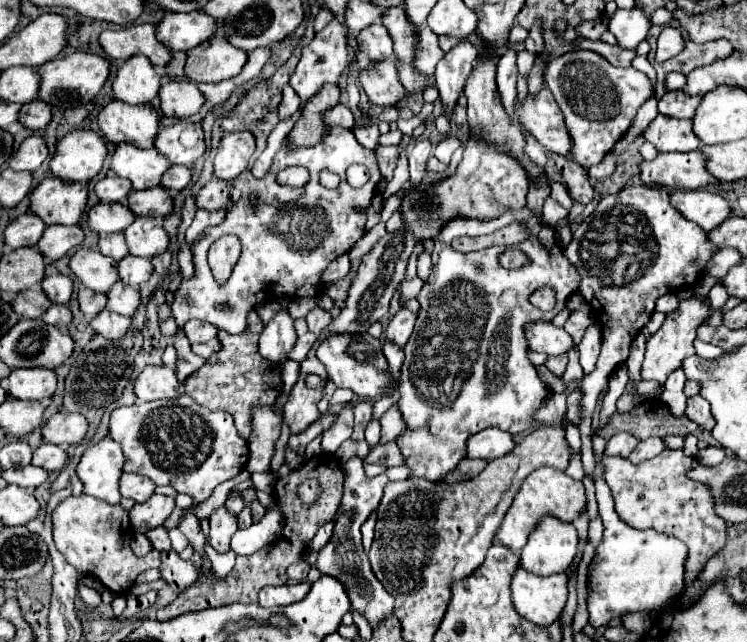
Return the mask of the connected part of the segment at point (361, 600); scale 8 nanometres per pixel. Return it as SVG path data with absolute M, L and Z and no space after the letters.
M351 458L345 464L345 492L341 500L341 514L335 522L335 532L329 544L319 552L319 560L315 568L323 574L329 574L333 578L339 578L351 598L353 610L359 610L367 616L371 626L377 626L387 614L393 612L393 596L381 586L381 582L375 578L371 572L367 554L363 552L361 546L361 526L369 518L369 514L379 506L381 502L381 492L387 484L387 476L375 476L375 478L365 478L363 466L359 464L359 458Z

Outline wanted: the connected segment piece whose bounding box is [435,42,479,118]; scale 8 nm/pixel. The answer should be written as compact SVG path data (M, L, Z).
M459 42L459 46L453 46L437 64L435 82L443 100L443 116L453 116L455 100L463 92L465 80L473 70L477 54L479 52L475 50L475 46L471 46L471 42Z

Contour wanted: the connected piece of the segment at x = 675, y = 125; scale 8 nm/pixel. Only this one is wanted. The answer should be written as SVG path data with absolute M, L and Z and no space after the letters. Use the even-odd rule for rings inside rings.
M659 114L641 134L659 152L691 152L701 146L691 126L691 120L677 120Z

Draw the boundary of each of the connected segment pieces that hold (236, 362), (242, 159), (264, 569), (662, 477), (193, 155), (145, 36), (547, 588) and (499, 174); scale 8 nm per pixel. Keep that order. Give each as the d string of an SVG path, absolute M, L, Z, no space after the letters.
M255 310L247 314L247 328L239 336L231 336L223 330L219 330L219 342L221 350L215 352L203 368L193 372L185 380L185 392L195 402L209 410L227 410L233 414L237 430L243 438L249 438L251 432L251 408L253 406L271 406L277 396L281 394L283 382L281 382L281 366L267 362L257 348L259 334L263 330L263 322L257 316Z
M233 132L225 134L219 142L217 156L213 160L213 172L221 180L233 180L239 176L255 152L255 138L247 132Z
M283 534L283 540L277 544L277 552L269 550L267 554L267 564L265 564L265 550L257 550L255 554L249 554L249 556L237 556L237 562L233 566L233 570L225 576L225 578L215 578L213 576L213 570L207 568L207 560L201 556L201 552L193 552L191 556L191 564L199 570L199 578L195 584L191 584L189 588L185 588L169 606L157 610L157 620L169 620L169 618L175 618L183 612L189 612L189 610L205 610L205 608L215 608L215 606L227 606L227 604L233 604L233 602L257 602L257 592L263 588L263 586L281 586L281 584L287 584L287 566L293 562L293 560L299 560L303 556L303 550L307 550L305 544L301 542L291 542L287 538L289 534Z
M665 450L641 464L631 464L627 458L619 456L603 456L601 464L605 468L603 480L611 488L615 500L615 512L623 522L639 530L653 528L655 532L671 534L683 540L689 550L685 562L685 584L689 586L705 562L727 542L727 526L715 514L711 492L707 486L685 476L691 466L697 466L697 460L689 460L681 450Z
M189 122L163 126L159 128L159 134L155 138L155 148L173 164L183 164L191 168L193 162L205 152L203 130L201 126Z
M139 24L121 30L103 30L99 36L99 44L105 54L115 60L129 60L135 54L145 54L151 64L165 66L173 58L173 54L157 42L153 24Z
M517 568L511 578L511 600L525 620L547 626L559 618L567 602L567 574L543 578Z
M469 138L465 142L465 156L457 166L455 174L435 184L421 182L417 186L407 186L403 192L399 210L403 216L405 228L415 234L415 240L427 242L437 238L439 230L443 230L443 226L455 216L493 220L503 216L507 210L525 208L527 190L529 190L527 172L521 168L521 164L515 158L487 146L485 142Z

